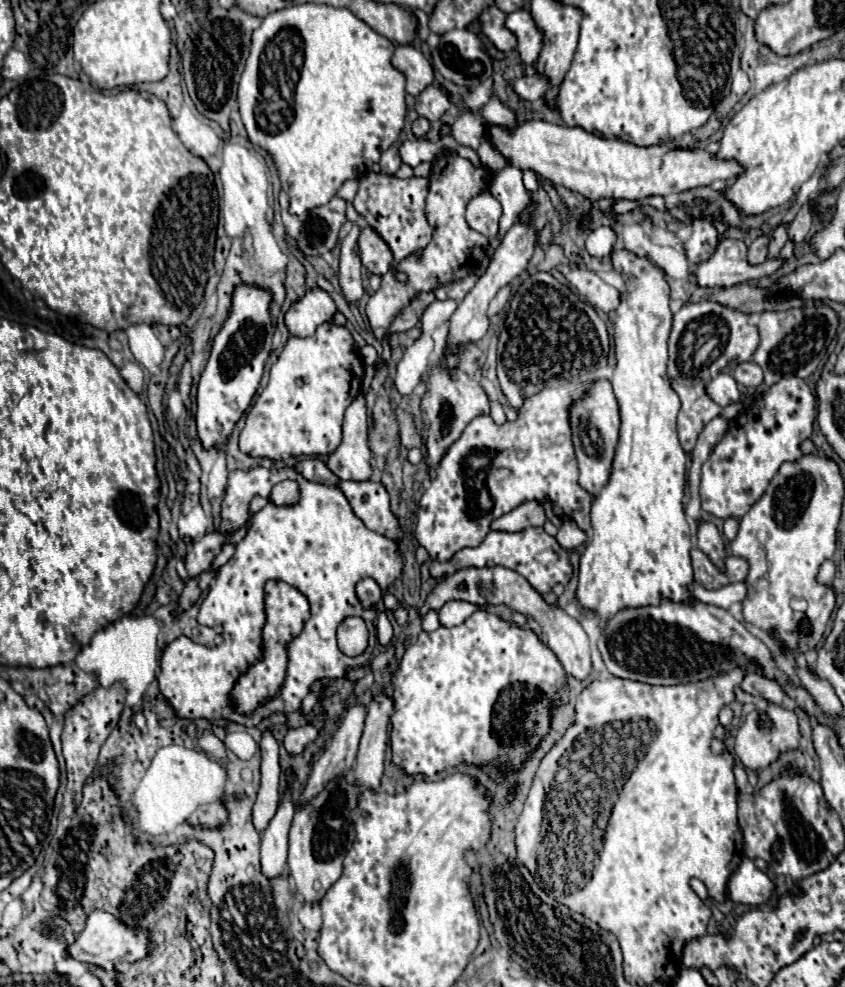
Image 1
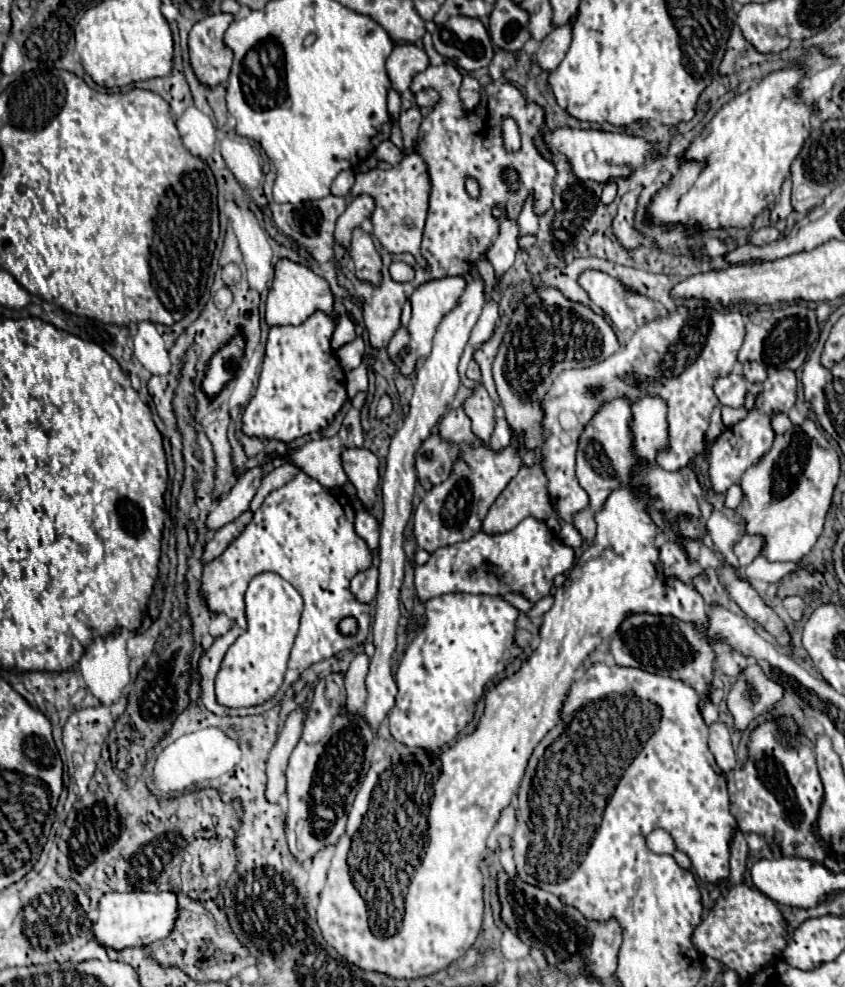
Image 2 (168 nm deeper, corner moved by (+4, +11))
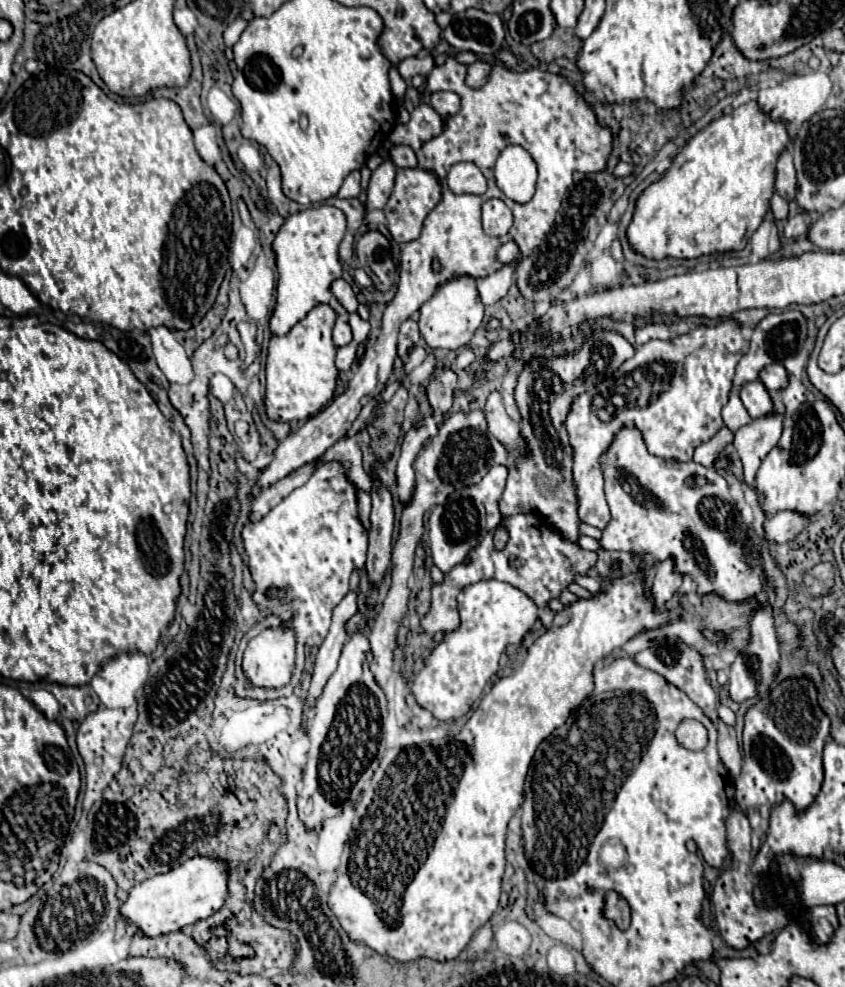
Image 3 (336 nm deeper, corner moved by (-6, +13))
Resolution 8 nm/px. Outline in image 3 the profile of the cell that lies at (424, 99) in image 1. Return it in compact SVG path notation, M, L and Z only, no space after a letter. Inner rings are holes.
M436 91L430 95L430 107L440 113L442 117L446 115L454 115L460 107L460 99L456 93L452 91Z

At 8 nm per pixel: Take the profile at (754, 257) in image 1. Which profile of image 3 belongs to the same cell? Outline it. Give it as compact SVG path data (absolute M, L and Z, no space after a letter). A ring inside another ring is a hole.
M800 213L792 219L786 221L786 231L784 231L784 237L800 237L800 235L806 235L810 227L810 217L808 213Z

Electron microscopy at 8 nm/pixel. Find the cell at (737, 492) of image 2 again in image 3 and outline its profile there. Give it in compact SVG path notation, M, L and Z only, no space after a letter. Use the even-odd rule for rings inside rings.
M762 417L754 419L754 423L740 427L734 435L734 447L744 465L744 483L754 487L754 475L762 463L762 459L770 453L770 449L778 443L782 435L782 417Z

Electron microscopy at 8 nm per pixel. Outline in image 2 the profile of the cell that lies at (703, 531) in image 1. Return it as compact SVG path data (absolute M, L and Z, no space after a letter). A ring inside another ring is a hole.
M728 565L720 567L722 579L730 589L730 597L736 601L736 605L742 609L744 615L752 617L756 623L760 623L772 637L778 639L780 645L790 645L790 635L784 629L784 621L762 601L762 597L756 593L756 589L750 587L748 581L740 579L736 571Z

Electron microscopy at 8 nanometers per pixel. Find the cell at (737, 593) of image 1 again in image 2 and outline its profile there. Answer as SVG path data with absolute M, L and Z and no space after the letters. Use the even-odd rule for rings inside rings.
M762 555L756 557L750 567L746 567L746 575L752 581L760 581L760 583L772 583L782 579L786 573L792 573L798 569L798 563L772 563L768 559L764 559Z

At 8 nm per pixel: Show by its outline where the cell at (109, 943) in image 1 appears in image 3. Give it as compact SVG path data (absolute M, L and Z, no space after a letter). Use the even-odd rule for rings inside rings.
M196 855L166 875L156 875L134 885L120 907L120 915L144 937L158 937L210 917L222 907L226 895L226 865L222 861Z

